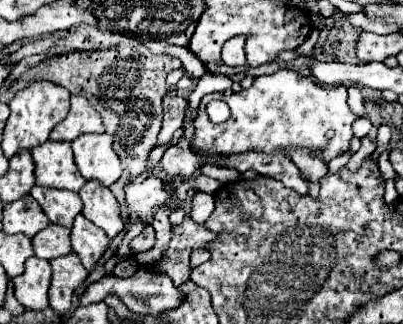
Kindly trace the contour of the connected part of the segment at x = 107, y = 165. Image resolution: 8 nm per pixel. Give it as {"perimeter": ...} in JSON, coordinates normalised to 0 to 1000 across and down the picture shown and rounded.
{"perimeter":[[[218,410],[179,435],[184,491],[194,528],[208,552],[238,552],[253,571],[273,577],[293,559],[303,509],[293,478],[278,460],[278,429],[263,410]]]}

